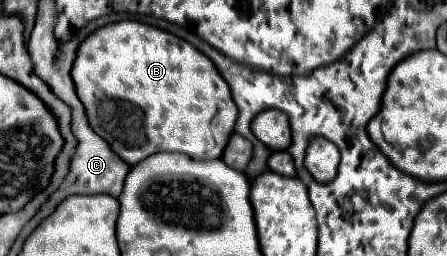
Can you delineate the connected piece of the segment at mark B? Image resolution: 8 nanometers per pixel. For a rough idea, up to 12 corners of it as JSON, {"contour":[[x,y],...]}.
{"contour":[[135,20],[91,32],[71,78],[129,166],[223,154],[213,62]]}

